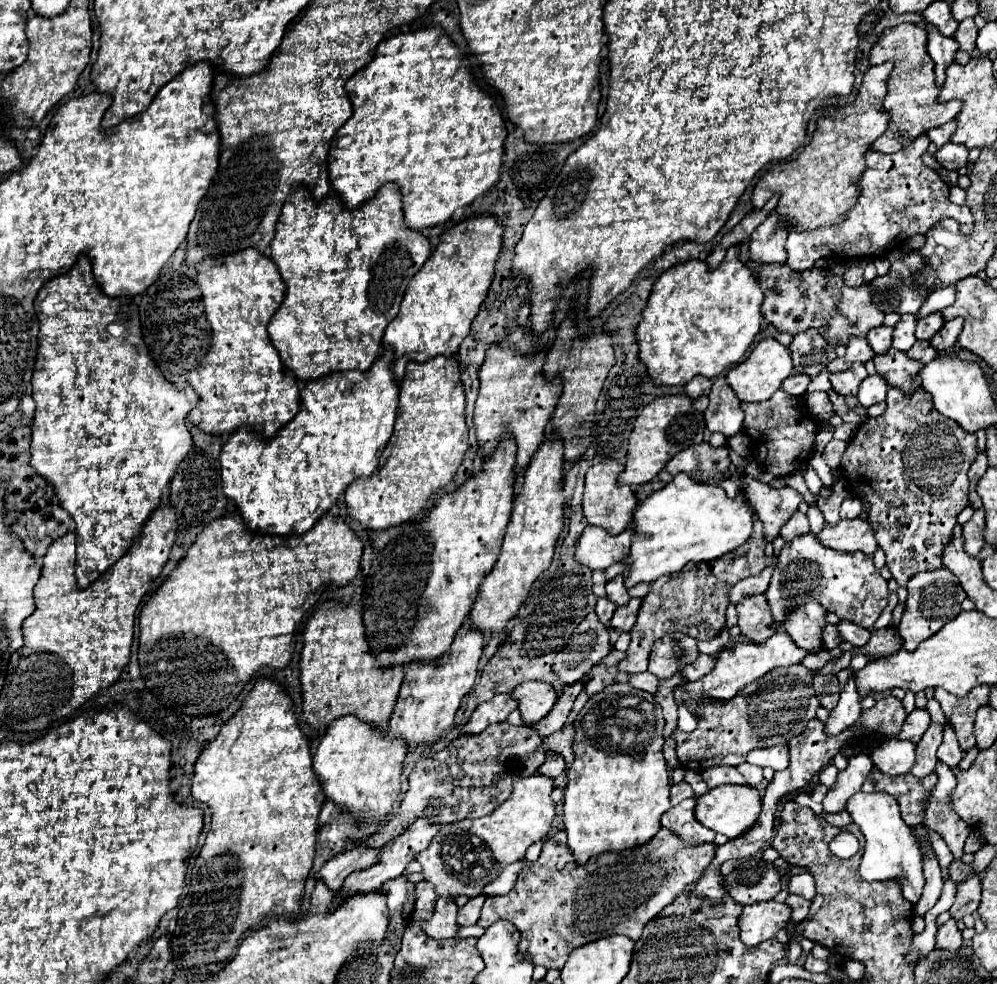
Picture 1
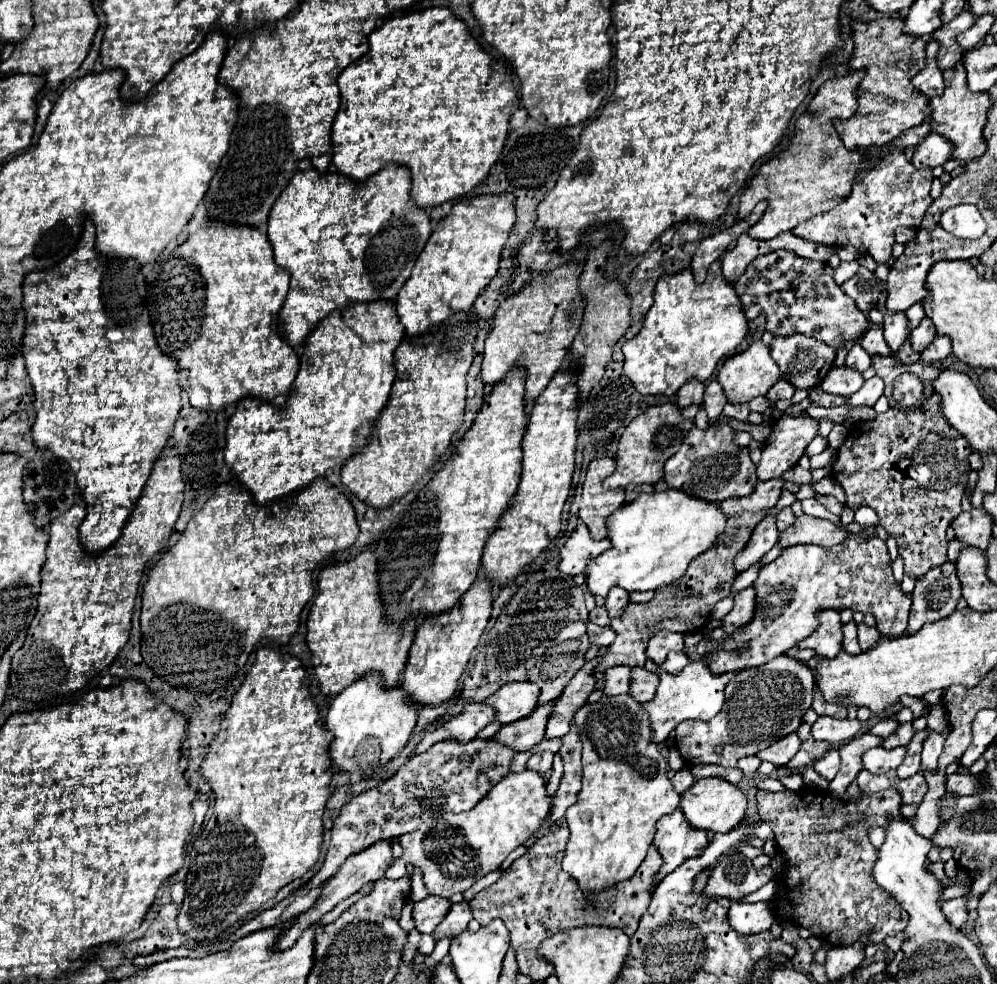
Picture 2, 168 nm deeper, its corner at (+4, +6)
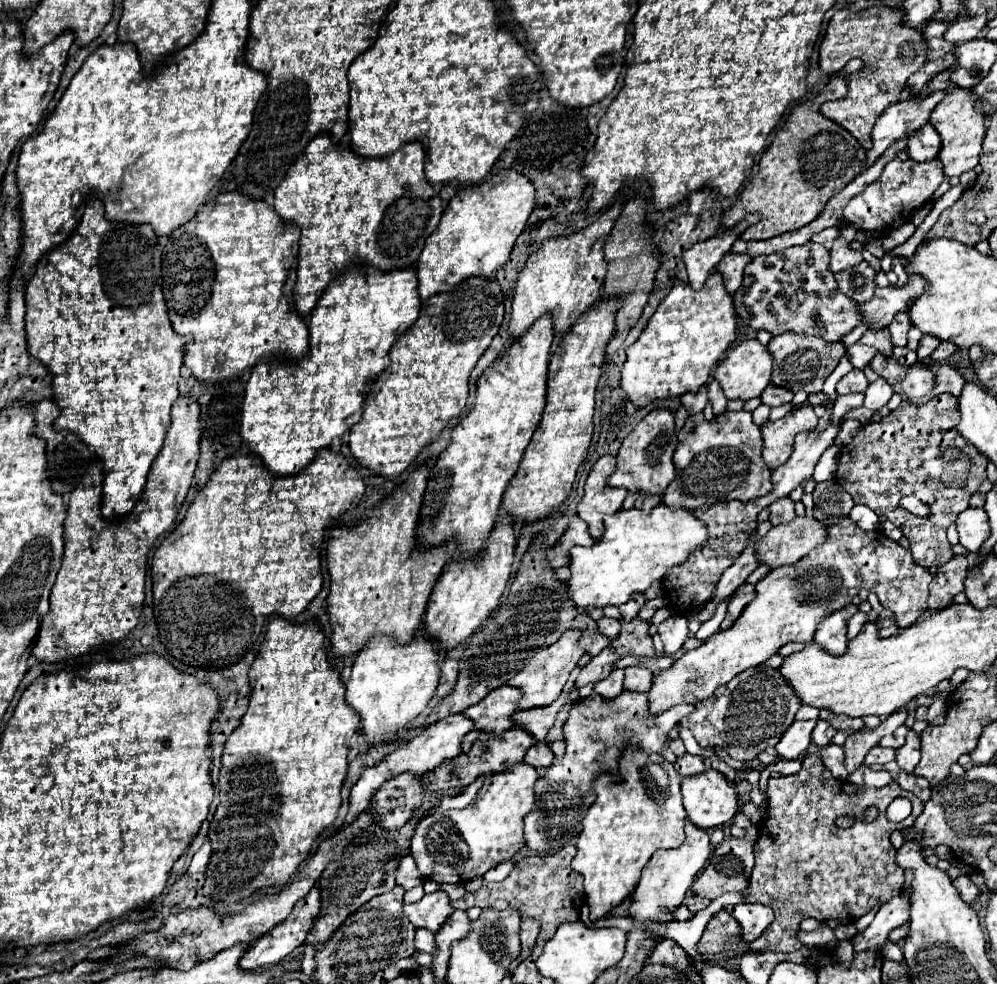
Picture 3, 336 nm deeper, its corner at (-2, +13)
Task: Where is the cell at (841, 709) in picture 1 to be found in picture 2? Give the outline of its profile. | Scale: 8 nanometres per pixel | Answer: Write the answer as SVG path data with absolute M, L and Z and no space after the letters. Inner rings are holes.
M819 716L819 720L811 726L811 734L815 740L823 740L823 742L845 742L851 740L861 728L859 720L835 720L829 716Z

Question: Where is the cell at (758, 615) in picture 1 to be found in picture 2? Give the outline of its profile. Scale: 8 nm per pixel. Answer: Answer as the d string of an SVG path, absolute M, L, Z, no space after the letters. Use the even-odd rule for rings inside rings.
M749 586L735 594L731 612L721 620L725 634L733 634L737 628L743 628L745 624L749 624L753 614L755 614L755 590L753 586Z

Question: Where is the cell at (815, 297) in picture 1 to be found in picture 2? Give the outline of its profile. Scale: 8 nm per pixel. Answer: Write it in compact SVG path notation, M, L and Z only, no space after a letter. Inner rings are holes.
M777 250L753 260L747 272L735 282L735 292L745 318L755 320L763 314L767 318L765 330L773 336L803 334L831 348L841 348L869 326L867 316L859 312L855 302L835 284L833 268L827 262L811 262L787 250Z

